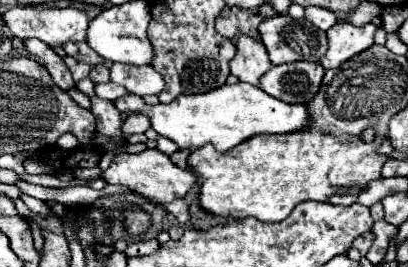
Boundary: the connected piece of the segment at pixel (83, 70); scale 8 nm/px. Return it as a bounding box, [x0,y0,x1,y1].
[64,55,90,81]

